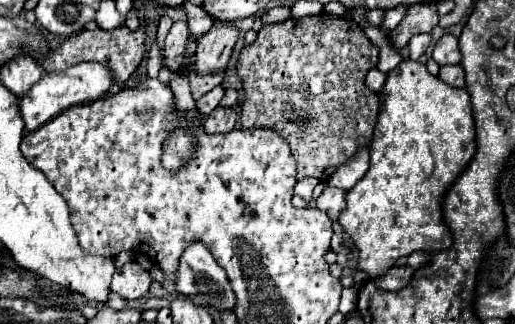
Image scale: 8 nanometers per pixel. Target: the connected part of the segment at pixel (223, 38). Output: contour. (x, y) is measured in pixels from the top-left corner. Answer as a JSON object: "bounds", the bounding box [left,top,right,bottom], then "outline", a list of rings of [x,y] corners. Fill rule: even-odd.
{"bounds":[194,24,238,76],"outline":[[[214,24],[212,30],[198,40],[198,50],[194,56],[196,74],[204,76],[224,72],[236,40],[238,28],[230,24]]]}

